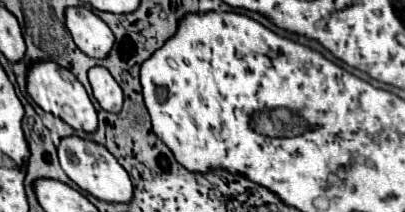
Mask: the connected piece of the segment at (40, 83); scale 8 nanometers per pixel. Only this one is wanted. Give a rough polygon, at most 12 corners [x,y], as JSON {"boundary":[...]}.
{"boundary":[[51,61],[27,67],[27,93],[77,131],[97,111],[71,71]]}

